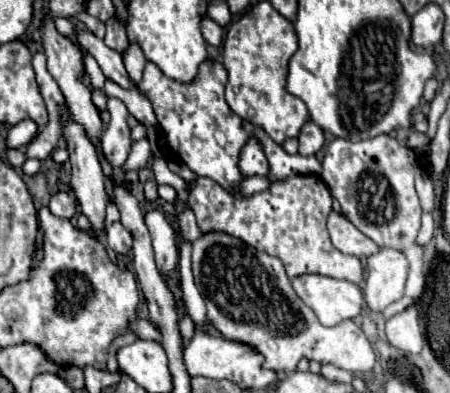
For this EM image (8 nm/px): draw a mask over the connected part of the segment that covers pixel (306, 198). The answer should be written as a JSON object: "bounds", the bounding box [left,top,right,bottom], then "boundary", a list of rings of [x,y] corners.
{"bounds":[188,176,362,284],"boundary":[[[290,176],[286,182],[270,184],[270,188],[264,192],[242,200],[236,200],[212,178],[198,178],[192,184],[188,204],[196,214],[202,234],[224,232],[250,246],[256,246],[260,252],[280,258],[288,278],[296,278],[300,274],[322,274],[354,284],[362,280],[360,260],[356,256],[342,254],[330,242],[326,220],[332,212],[333,198],[320,176]]]}

